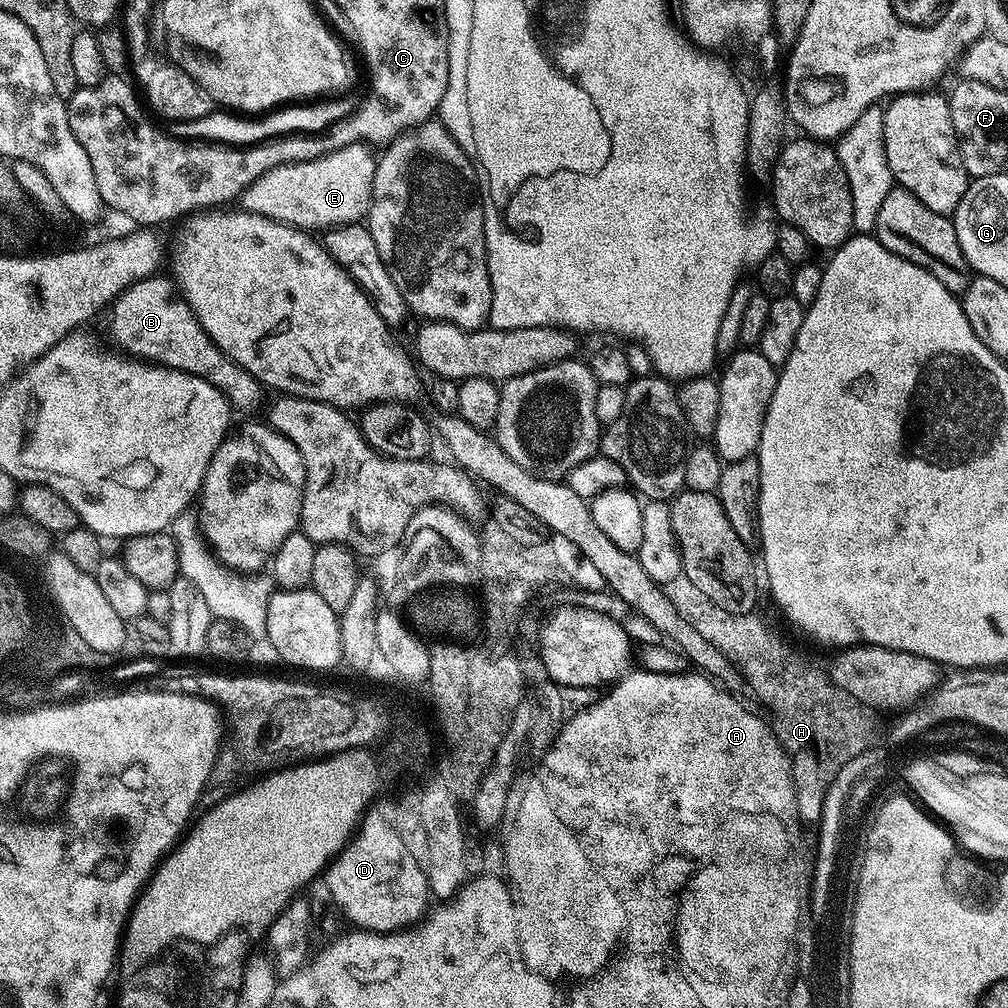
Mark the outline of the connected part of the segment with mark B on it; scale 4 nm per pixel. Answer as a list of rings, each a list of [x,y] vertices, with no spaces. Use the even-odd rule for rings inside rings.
[[[164,274],[147,276],[145,280],[139,280],[131,284],[127,290],[116,297],[110,305],[112,321],[108,328],[112,331],[112,340],[117,344],[115,347],[121,353],[132,358],[139,358],[141,361],[158,364],[161,368],[173,368],[186,374],[194,374],[213,386],[228,400],[233,409],[244,412],[252,412],[256,408],[256,403],[260,400],[262,385],[252,377],[242,366],[238,366],[213,340],[211,340],[200,325],[198,318],[192,307],[190,307],[183,295],[178,291],[177,285],[171,279],[168,280]]]

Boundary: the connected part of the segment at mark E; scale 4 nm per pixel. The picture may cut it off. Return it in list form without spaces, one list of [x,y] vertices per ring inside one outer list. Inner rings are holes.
[[[367,143],[351,144],[313,160],[278,166],[266,174],[262,174],[262,178],[254,181],[239,196],[239,207],[243,211],[253,212],[283,224],[291,224],[293,228],[305,230],[316,230],[312,228],[329,230],[339,225],[355,224],[363,221],[367,217],[368,207],[372,203],[372,187],[374,186],[374,174],[376,173],[377,157],[374,152],[372,156],[371,151],[373,149]]]

